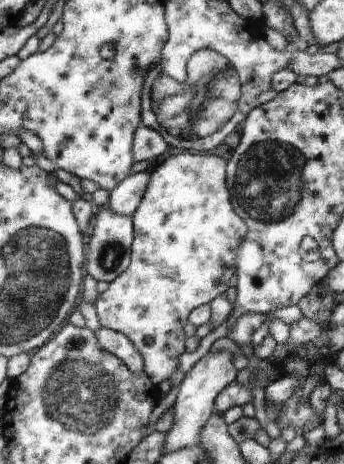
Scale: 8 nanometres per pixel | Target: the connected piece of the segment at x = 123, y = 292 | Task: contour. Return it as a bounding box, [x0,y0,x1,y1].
[94,152,247,389]

